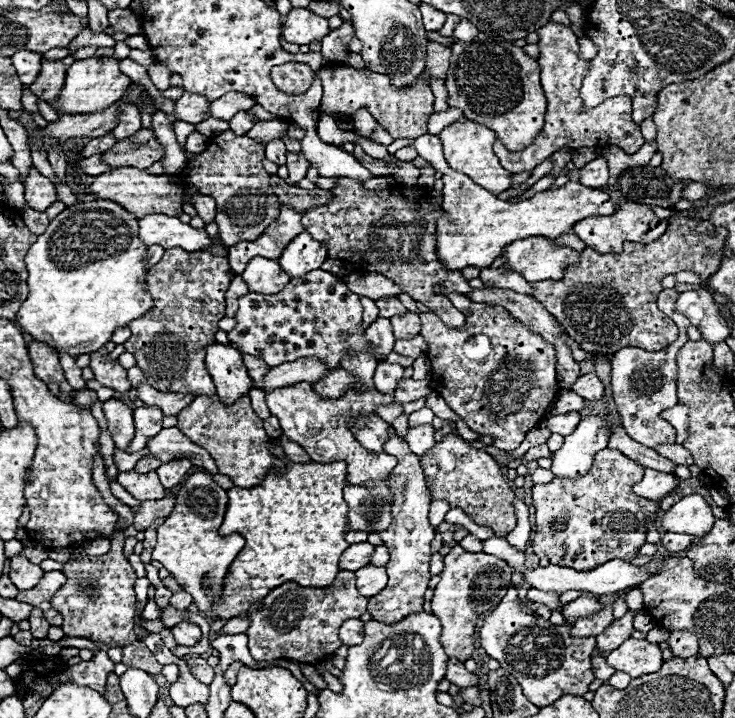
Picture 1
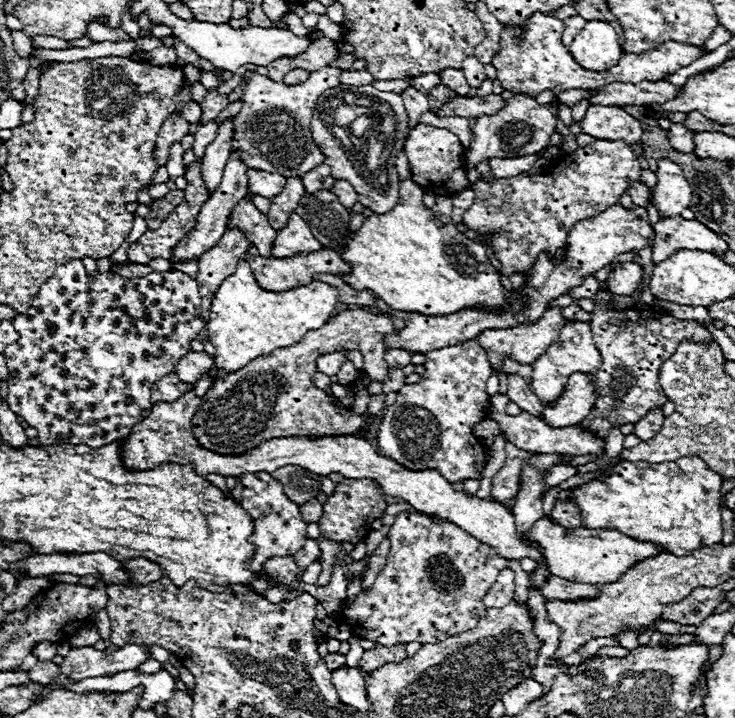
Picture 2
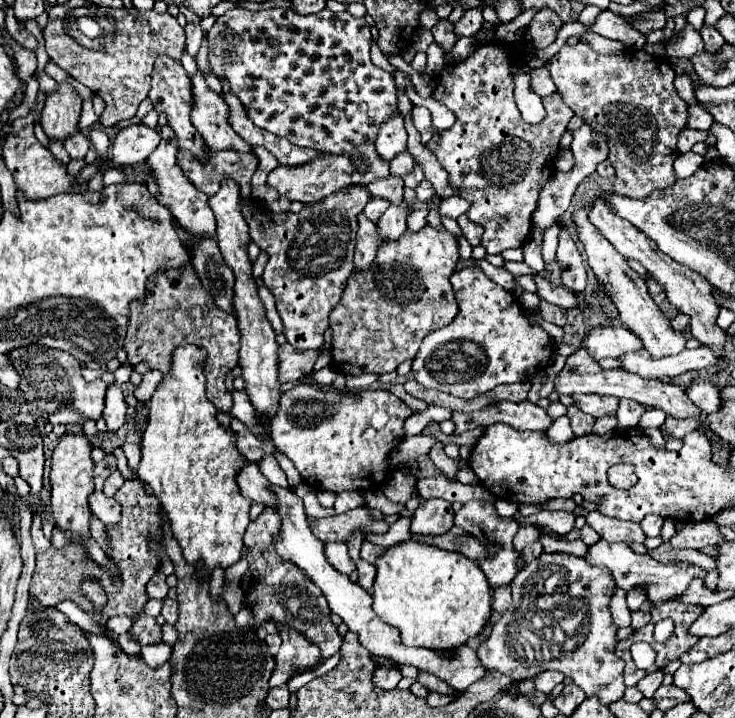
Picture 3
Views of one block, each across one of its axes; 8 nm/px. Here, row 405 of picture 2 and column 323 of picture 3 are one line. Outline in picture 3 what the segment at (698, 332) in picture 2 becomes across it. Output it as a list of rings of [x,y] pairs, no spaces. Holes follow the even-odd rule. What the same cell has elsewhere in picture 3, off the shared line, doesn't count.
[[[264,508],[264,512],[258,516],[258,520],[250,522],[250,526],[246,528],[246,534],[244,534],[244,544],[248,548],[250,566],[246,570],[248,588],[246,588],[246,574],[242,576],[240,586],[244,590],[248,608],[254,612],[254,622],[250,626],[262,624],[266,620],[278,620],[282,624],[296,628],[300,634],[304,634],[308,640],[312,640],[312,644],[316,644],[320,648],[320,660],[312,668],[298,670],[296,674],[310,672],[310,670],[316,670],[320,664],[324,664],[324,660],[328,660],[330,656],[334,656],[340,650],[342,636],[338,634],[336,626],[330,620],[330,608],[326,604],[322,590],[316,588],[316,584],[312,584],[312,580],[308,580],[308,576],[304,576],[304,572],[300,572],[300,568],[296,568],[292,562],[284,562],[276,554],[276,550],[272,546],[270,530],[280,530],[280,518],[272,508]]]

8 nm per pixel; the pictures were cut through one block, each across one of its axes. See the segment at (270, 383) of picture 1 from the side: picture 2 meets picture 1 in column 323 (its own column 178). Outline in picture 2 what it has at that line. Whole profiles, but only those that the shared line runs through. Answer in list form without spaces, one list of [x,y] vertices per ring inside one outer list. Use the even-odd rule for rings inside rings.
[[[188,352],[176,364],[174,372],[176,372],[176,376],[180,376],[180,380],[194,384],[202,376],[202,372],[210,372],[210,368],[214,368],[214,366],[216,366],[214,358],[208,356],[206,352]]]

